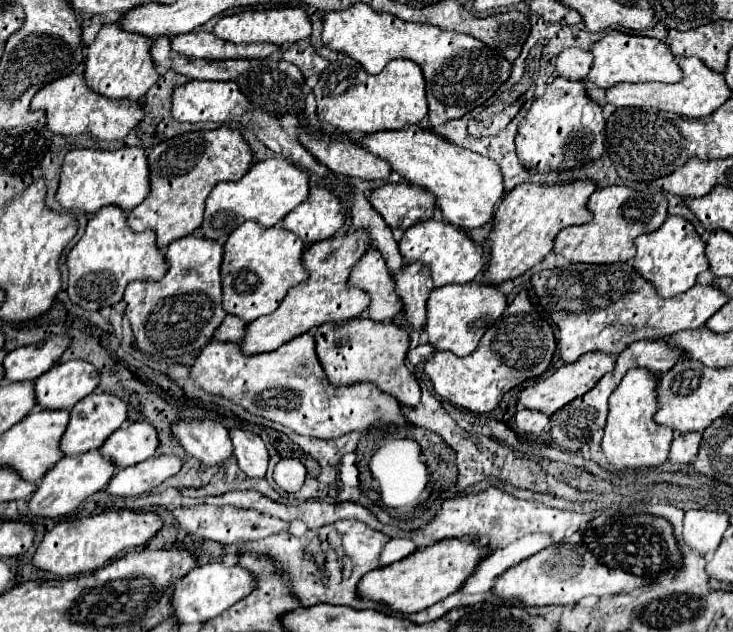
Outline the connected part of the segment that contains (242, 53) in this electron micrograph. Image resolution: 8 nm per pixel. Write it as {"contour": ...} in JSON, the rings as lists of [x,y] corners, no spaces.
{"contour":[[[188,32],[178,34],[170,42],[172,50],[188,58],[206,58],[206,60],[236,60],[236,58],[266,58],[278,50],[272,44],[252,44],[236,46],[232,42],[220,42],[212,32]]]}

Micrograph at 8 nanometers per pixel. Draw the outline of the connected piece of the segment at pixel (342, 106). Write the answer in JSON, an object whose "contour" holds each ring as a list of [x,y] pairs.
{"contour":[[[342,56],[320,74],[314,96],[318,102],[320,126],[324,126],[324,130],[360,134],[400,130],[418,124],[428,114],[424,76],[420,66],[410,60],[392,60],[380,74],[370,76],[356,60]]]}

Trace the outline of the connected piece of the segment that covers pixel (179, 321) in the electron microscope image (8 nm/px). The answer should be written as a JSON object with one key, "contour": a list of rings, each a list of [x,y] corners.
{"contour":[[[198,232],[178,238],[166,250],[168,272],[158,282],[132,282],[124,292],[126,312],[130,320],[136,346],[156,360],[174,360],[184,354],[202,350],[222,324],[226,312],[222,310],[220,264],[222,246]]]}

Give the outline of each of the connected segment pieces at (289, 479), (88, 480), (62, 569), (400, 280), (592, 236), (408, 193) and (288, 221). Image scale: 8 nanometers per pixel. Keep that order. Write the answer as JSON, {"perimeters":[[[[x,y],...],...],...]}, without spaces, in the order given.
{"perimeters":[[[[284,458],[274,468],[274,482],[288,494],[298,492],[304,484],[304,478],[306,478],[306,468],[300,460]]],[[[90,450],[86,454],[64,456],[60,462],[56,462],[56,466],[52,466],[44,474],[40,484],[36,484],[36,490],[34,490],[32,498],[28,500],[30,514],[40,516],[40,518],[56,518],[56,516],[74,512],[82,504],[82,500],[100,492],[108,484],[108,480],[114,474],[114,468],[116,466],[110,460],[102,458],[98,454],[98,450]]],[[[112,510],[98,516],[62,522],[42,536],[42,542],[38,544],[32,556],[32,564],[40,570],[46,570],[62,578],[76,574],[90,574],[102,568],[108,560],[112,560],[120,552],[144,546],[160,530],[160,526],[162,522],[156,514],[144,514],[144,512],[140,514],[132,510]]],[[[404,264],[396,276],[396,294],[404,304],[404,320],[410,328],[422,330],[426,324],[426,300],[434,284],[430,270],[418,264]]],[[[610,186],[596,190],[588,200],[592,222],[564,228],[554,240],[554,254],[564,256],[570,262],[582,264],[612,264],[628,262],[634,258],[634,238],[654,232],[666,220],[666,198],[660,190],[630,190],[624,186]]],[[[410,184],[376,186],[370,192],[370,204],[392,230],[394,228],[408,230],[410,226],[418,224],[418,208],[420,222],[428,220],[436,210],[432,194]]],[[[314,186],[308,200],[296,206],[280,224],[298,234],[304,244],[314,244],[332,238],[344,224],[346,210],[332,190]]]]}

